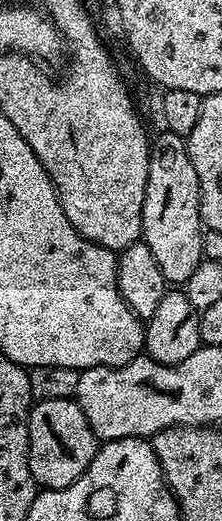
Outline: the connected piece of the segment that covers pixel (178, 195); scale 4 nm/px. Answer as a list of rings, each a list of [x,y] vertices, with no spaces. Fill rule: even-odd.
[[[163,133],[151,139],[148,151],[146,200],[142,204],[142,241],[150,248],[150,252],[154,252],[154,260],[158,260],[158,268],[162,268],[165,283],[183,284],[190,280],[194,268],[198,268],[198,264],[205,259],[202,252],[204,230],[200,221],[198,172],[194,172],[194,164],[190,164],[187,141],[179,134]]]

